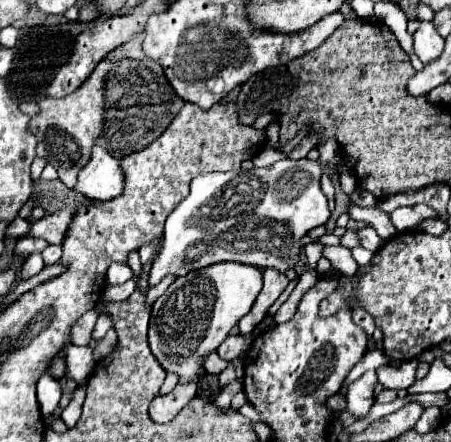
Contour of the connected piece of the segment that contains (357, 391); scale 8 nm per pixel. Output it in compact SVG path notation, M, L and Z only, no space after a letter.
M367 370L359 380L351 382L345 390L347 398L347 410L359 418L365 418L373 404L373 392L377 386L377 374L375 370Z

